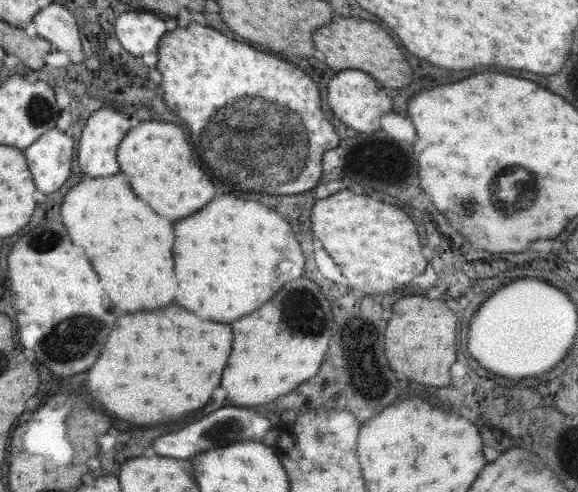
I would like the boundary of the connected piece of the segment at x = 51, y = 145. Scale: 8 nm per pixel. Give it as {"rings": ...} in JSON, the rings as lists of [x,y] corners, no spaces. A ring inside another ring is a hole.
{"rings":[[[51,128],[22,151],[39,192],[51,194],[69,178],[73,139],[68,134]]]}

